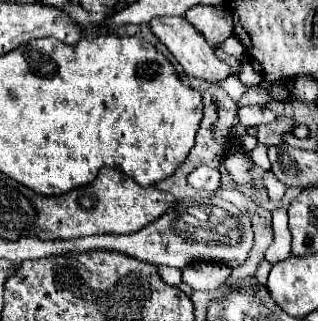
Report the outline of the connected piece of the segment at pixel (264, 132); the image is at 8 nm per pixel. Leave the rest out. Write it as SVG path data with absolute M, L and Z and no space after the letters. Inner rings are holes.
M281 118L281 120L275 120L271 124L263 124L257 128L257 140L263 142L265 146L273 146L273 144L279 144L283 142L281 136L283 132L287 130L293 130L293 122L287 120L287 118Z

